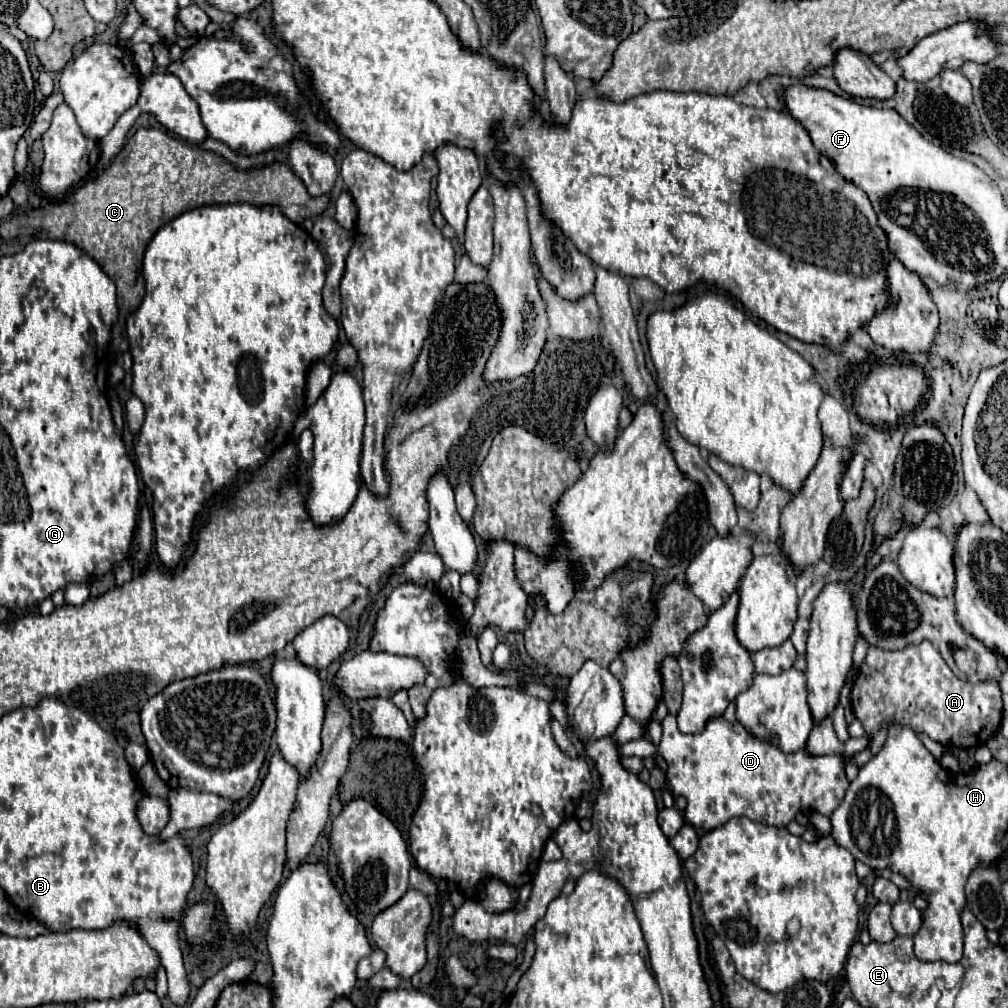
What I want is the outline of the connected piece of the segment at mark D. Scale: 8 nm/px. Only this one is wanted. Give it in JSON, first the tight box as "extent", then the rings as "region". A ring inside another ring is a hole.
{"extent":[619,714,849,832],"region":[[[667,714],[659,746],[649,740],[631,740],[621,744],[619,754],[643,758],[643,752],[655,750],[661,752],[669,766],[667,782],[671,792],[687,798],[687,822],[701,832],[713,830],[733,816],[745,816],[753,822],[765,822],[769,826],[787,826],[797,812],[809,810],[831,816],[843,802],[849,786],[839,754],[817,758],[809,756],[805,750],[785,754],[777,746],[753,738],[739,722],[729,724],[725,718],[711,720],[699,734],[683,734],[677,728],[675,716]],[[755,800],[765,802],[763,816],[755,814]]]}

